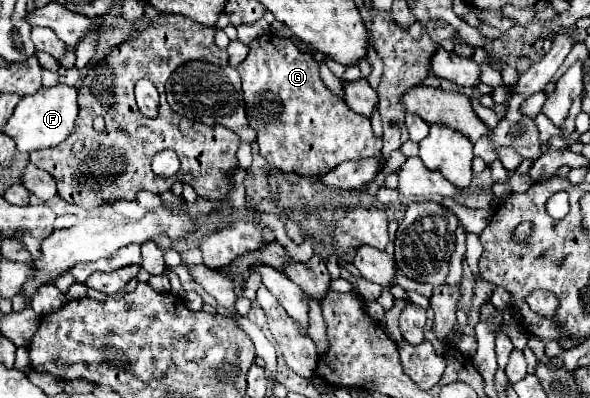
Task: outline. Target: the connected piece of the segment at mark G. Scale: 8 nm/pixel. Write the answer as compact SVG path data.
M263 35L251 41L249 55L237 67L243 79L243 97L249 125L257 131L257 145L261 155L269 161L269 165L281 171L293 171L299 175L319 175L325 173L347 159L363 159L375 157L381 153L381 137L377 137L371 129L371 121L365 115L357 115L351 111L343 99L331 93L321 77L319 63L311 53L299 51L291 39L283 39L277 35Z

